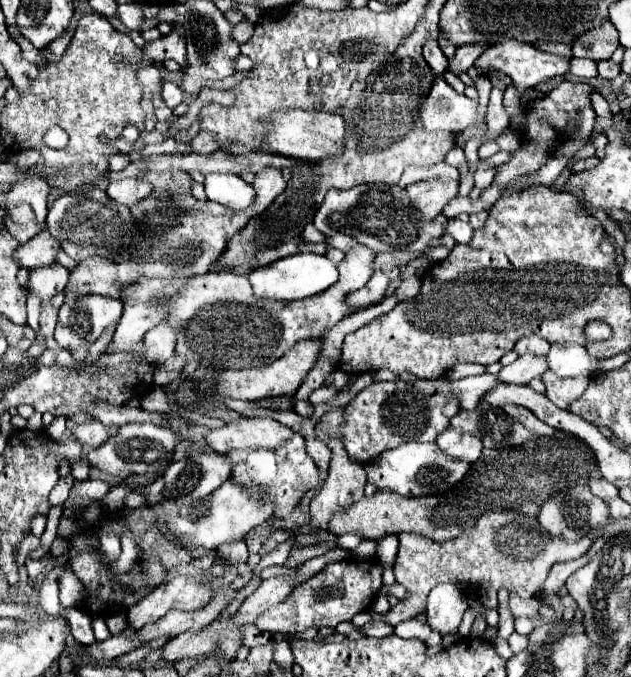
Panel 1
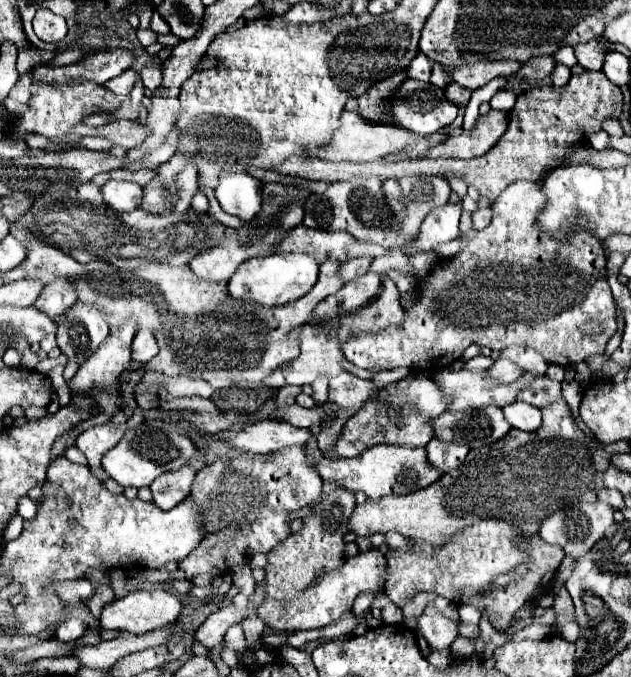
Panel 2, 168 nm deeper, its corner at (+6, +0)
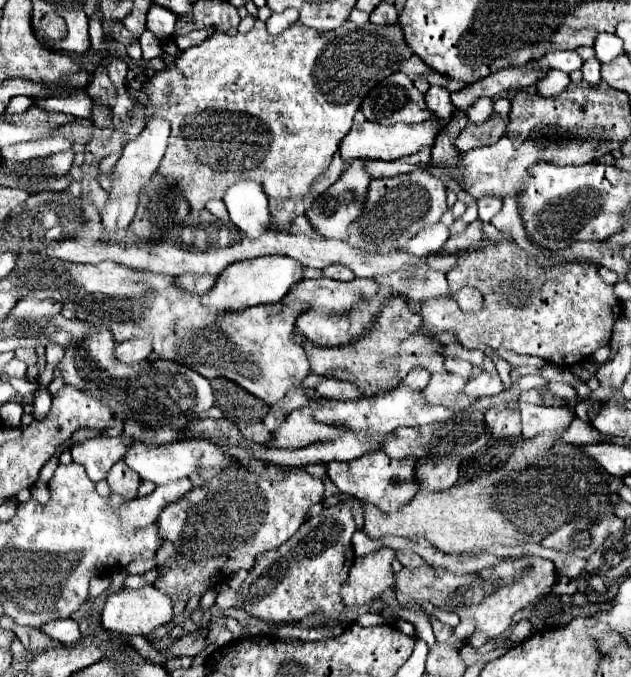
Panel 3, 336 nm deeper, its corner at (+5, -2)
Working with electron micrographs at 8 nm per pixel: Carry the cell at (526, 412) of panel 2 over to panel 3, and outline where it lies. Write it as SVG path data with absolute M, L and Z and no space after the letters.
M520 404L522 412L522 438L532 438L546 430L566 428L572 418L570 408L548 408L536 404Z

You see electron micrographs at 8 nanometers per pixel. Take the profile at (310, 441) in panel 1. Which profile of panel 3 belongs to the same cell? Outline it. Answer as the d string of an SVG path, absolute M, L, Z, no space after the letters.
M382 450L370 452L358 460L350 462L330 462L328 464L328 478L336 484L336 488L362 502L370 502L378 506L382 512L394 512L396 508L404 506L408 500L416 496L420 490L416 480L416 458L404 458L404 460L392 460Z

